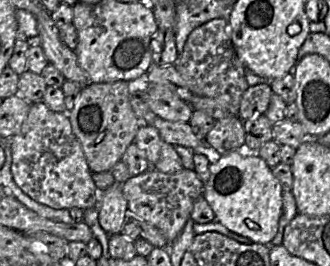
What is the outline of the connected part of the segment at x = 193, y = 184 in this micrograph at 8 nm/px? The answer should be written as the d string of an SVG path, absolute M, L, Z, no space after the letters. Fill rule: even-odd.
M183 168L175 173L164 173L155 169L130 177L121 187L129 213L158 228L172 244L191 217L194 202L203 195L204 184L194 170Z

